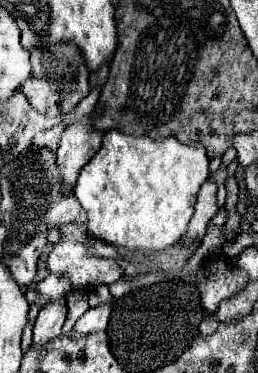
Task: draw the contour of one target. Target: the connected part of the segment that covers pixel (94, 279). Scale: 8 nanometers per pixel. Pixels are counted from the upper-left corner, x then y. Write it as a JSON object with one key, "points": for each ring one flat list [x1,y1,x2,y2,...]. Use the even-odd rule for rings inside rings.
{"points":[[68,225,68,227,60,227,60,233,62,233,62,241,58,245,54,245,52,253,46,259,46,267,54,275,68,275,76,291,88,291,100,283,114,283,124,275,124,271,120,269,120,265,114,259,102,259,102,257,96,257,90,251,86,251,84,239,88,237,88,233,84,231,84,227]]}

